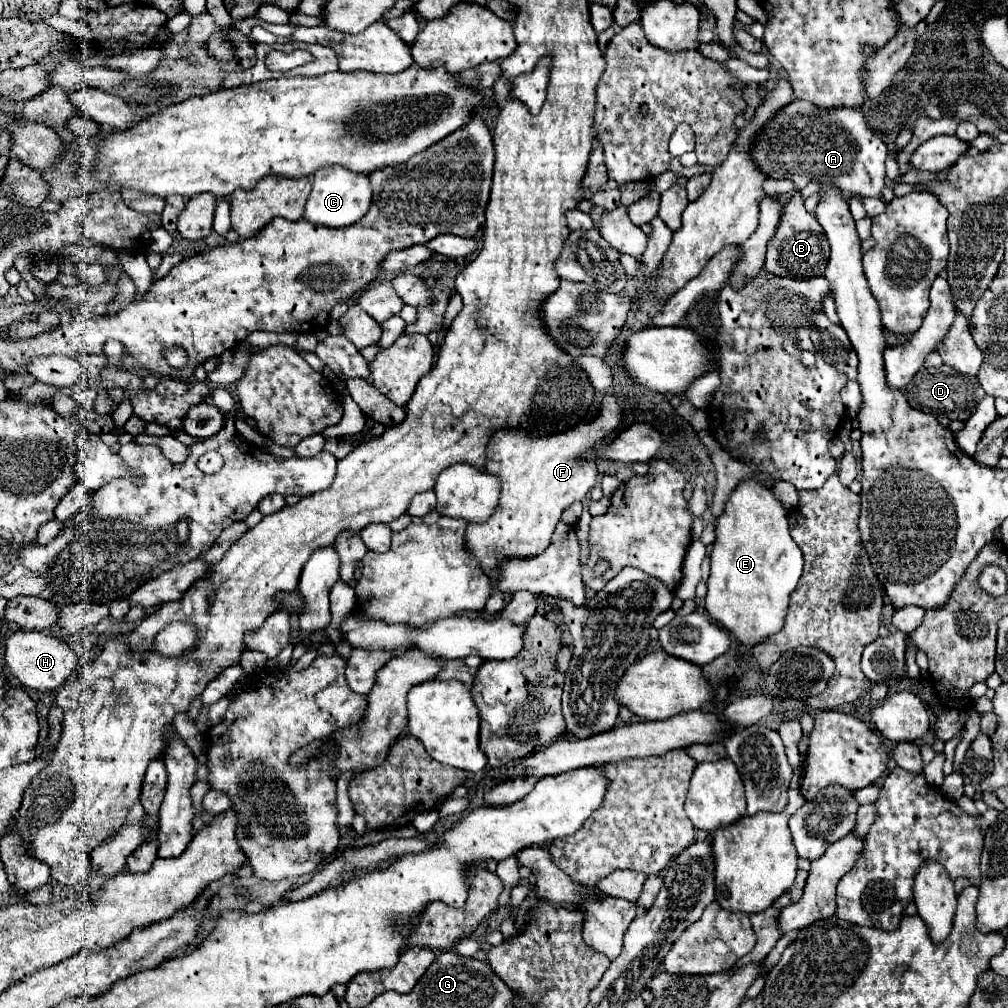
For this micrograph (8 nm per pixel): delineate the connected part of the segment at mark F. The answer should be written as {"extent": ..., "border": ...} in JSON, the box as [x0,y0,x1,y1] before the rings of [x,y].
{"extent":[464,395,622,583],"border":[[[608,395],[608,397],[604,397],[602,411],[594,421],[578,423],[574,429],[568,429],[564,433],[532,439],[524,431],[498,431],[492,437],[492,443],[488,443],[488,451],[486,451],[484,471],[500,477],[500,501],[498,501],[494,515],[486,523],[480,523],[480,525],[470,523],[468,525],[466,543],[464,543],[468,553],[476,555],[482,571],[492,579],[492,583],[498,581],[500,563],[504,559],[540,555],[550,545],[550,537],[552,537],[552,533],[560,521],[562,511],[568,509],[574,501],[582,501],[598,481],[596,461],[584,463],[582,455],[592,447],[602,447],[606,443],[606,437],[610,437],[612,431],[618,427],[620,419],[622,419],[622,409],[620,409],[618,401],[612,395]]]}

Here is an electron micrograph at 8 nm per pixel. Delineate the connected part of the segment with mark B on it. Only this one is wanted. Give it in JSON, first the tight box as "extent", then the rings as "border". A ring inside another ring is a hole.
{"extent":[766,191,830,279],"border":[[[796,191],[790,201],[784,205],[784,213],[778,225],[778,231],[774,239],[768,243],[768,253],[766,253],[766,269],[768,273],[776,277],[792,277],[792,279],[812,279],[812,277],[822,277],[826,271],[830,247],[824,235],[824,229],[816,221],[814,215],[810,215],[804,209],[804,199]]]}

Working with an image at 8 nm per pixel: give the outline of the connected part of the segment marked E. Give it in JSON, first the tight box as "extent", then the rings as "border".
{"extent":[704,481,802,655],"border":[[[744,481],[740,483],[734,493],[730,495],[724,513],[718,517],[716,523],[716,541],[712,547],[712,569],[708,577],[708,593],[704,599],[704,611],[710,619],[726,627],[728,633],[732,633],[738,641],[740,655],[752,653],[752,647],[762,643],[764,639],[776,635],[780,627],[784,625],[790,595],[796,589],[796,583],[802,575],[802,551],[792,541],[788,531],[788,511],[784,505],[774,497],[772,489],[764,487],[758,481]]]}

